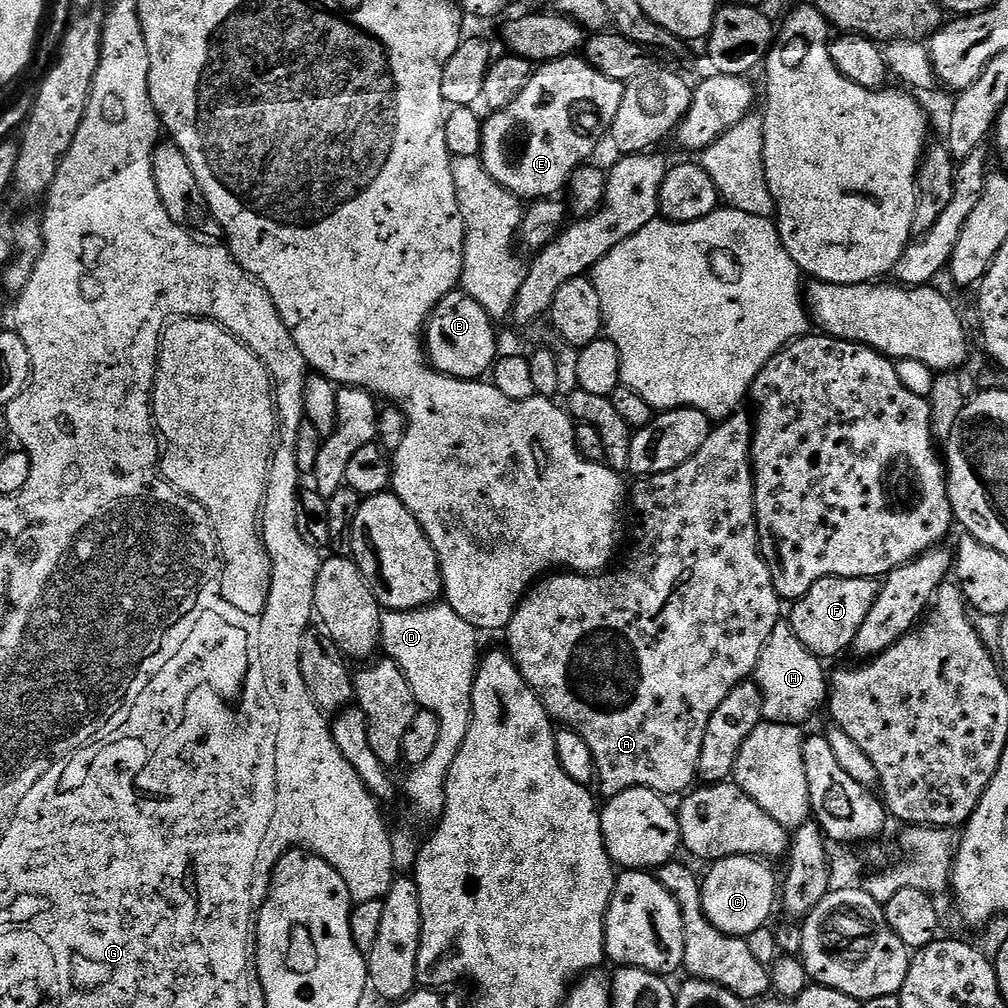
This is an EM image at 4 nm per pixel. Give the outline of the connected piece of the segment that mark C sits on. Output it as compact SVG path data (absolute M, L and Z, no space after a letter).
M731 856L709 867L708 877L702 880L702 906L712 925L731 936L747 938L769 923L772 911L778 908L778 876L768 864L754 856Z

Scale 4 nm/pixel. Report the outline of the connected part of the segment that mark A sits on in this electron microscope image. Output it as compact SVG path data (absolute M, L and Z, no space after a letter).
M744 410L737 411L713 427L702 450L698 450L694 458L669 472L637 479L636 485L630 488L630 512L636 515L636 553L625 562L624 568L617 572L608 570L603 574L549 575L525 595L516 607L512 621L508 623L506 648L522 678L526 678L526 682L535 690L553 721L560 723L561 720L564 723L561 725L577 732L586 746L590 746L598 784L600 780L601 797L611 798L631 788L649 788L665 798L687 793L698 780L702 742L706 738L706 726L710 726L710 718L714 718L714 710L722 706L726 694L730 694L734 686L755 673L762 658L762 650L770 634L774 634L774 626L781 623L782 601L776 592L770 566L760 553L760 529L756 523L756 481L752 470L753 429L753 417L749 413L747 416Z

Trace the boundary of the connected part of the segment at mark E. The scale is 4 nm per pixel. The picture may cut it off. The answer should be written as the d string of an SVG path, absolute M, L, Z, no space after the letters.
M579 55L551 60L535 69L526 84L526 90L501 112L492 112L484 120L482 150L479 158L486 166L490 178L524 202L551 200L569 187L572 176L583 164L593 159L603 140L609 139L614 118L618 118L618 106L622 106L626 85L614 78L606 78L594 66Z

